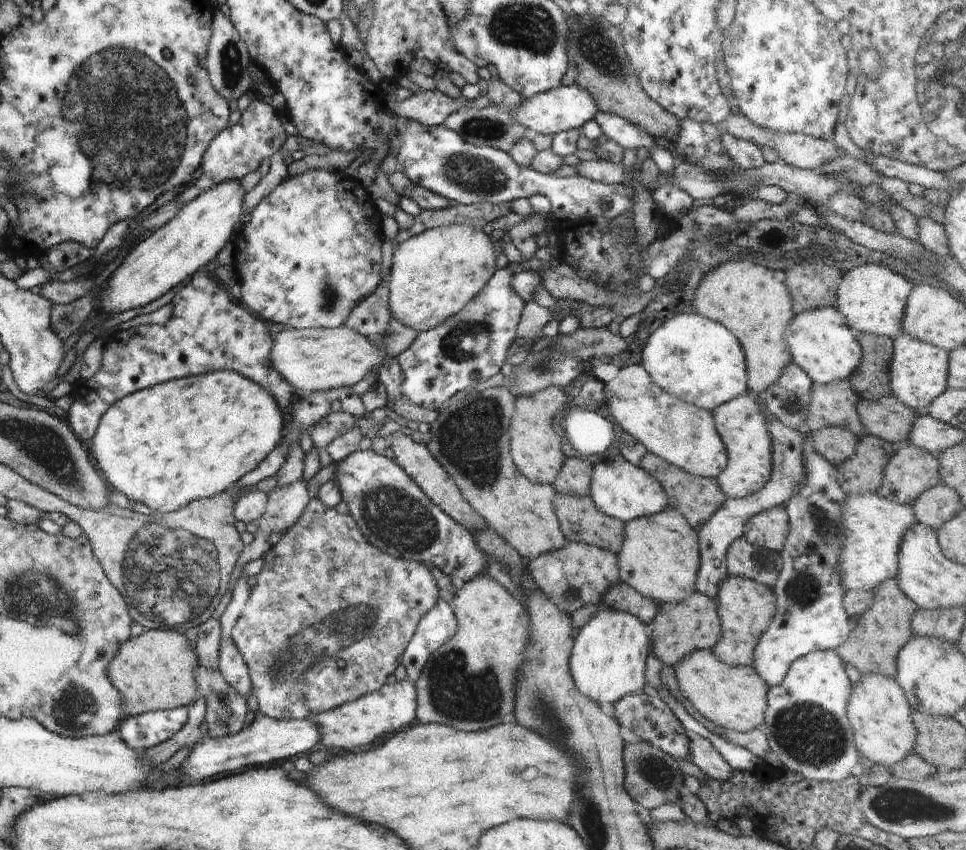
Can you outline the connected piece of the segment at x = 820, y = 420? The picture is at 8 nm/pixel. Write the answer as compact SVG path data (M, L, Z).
M848 379L826 385L814 383L808 419L800 430L811 434L813 431L822 431L825 426L838 426L854 436L868 434L857 414L859 400Z

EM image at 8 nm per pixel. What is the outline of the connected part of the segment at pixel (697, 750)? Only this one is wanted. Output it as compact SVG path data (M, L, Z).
M688 734L688 758L708 778L714 778L718 782L724 782L732 776L733 768L720 756L720 753L710 740L701 735Z

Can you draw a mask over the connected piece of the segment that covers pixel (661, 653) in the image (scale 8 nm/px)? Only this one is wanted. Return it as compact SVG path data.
M694 591L691 596L686 598L686 601L679 604L659 604L658 615L651 624L652 626L648 630L652 632L650 640L652 652L664 665L672 667L678 660L682 660L686 654L694 652L694 650L712 650L722 633L715 598L697 591Z

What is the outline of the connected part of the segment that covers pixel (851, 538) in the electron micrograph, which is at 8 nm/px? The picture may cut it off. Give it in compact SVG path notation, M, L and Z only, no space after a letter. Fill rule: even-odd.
M866 492L847 495L842 510L846 540L840 550L840 580L844 590L874 591L884 580L896 579L902 538L917 522L912 505L896 504L878 493Z

